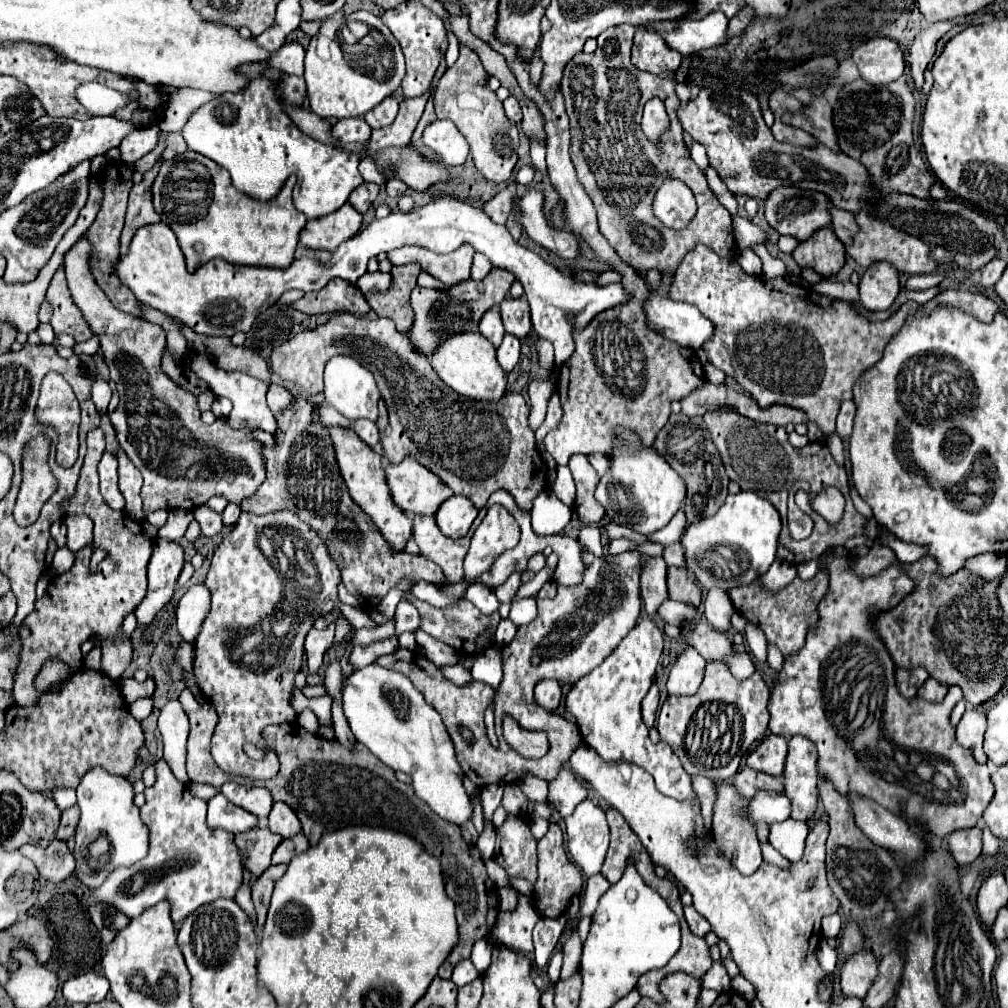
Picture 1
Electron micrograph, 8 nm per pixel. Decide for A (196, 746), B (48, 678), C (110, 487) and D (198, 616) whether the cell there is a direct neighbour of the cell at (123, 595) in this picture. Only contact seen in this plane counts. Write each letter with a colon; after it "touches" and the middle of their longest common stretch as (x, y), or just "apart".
A: apart
B: touches (55, 682)
C: touches (99, 485)
D: apart

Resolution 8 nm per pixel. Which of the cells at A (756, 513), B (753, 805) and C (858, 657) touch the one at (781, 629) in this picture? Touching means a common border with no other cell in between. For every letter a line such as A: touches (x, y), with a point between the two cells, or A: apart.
A: touches (742, 586)
B: apart
C: touches (817, 612)

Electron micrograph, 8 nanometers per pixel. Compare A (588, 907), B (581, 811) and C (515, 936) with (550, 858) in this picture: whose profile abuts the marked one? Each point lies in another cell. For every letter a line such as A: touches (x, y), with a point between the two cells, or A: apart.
A: touches (583, 887)
B: touches (571, 858)
C: touches (536, 907)

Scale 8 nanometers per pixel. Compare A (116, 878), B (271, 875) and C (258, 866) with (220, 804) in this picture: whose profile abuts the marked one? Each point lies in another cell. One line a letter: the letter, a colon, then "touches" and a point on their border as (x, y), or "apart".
A: touches (213, 829)
B: apart
C: touches (245, 831)

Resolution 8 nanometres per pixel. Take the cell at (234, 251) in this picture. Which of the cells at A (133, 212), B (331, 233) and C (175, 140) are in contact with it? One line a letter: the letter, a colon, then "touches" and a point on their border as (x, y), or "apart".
A: touches (152, 193)
B: touches (300, 232)
C: touches (175, 155)

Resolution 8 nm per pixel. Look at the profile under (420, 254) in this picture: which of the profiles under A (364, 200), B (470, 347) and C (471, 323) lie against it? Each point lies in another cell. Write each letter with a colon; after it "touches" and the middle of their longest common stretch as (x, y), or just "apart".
A: apart
B: apart
C: touches (456, 282)

